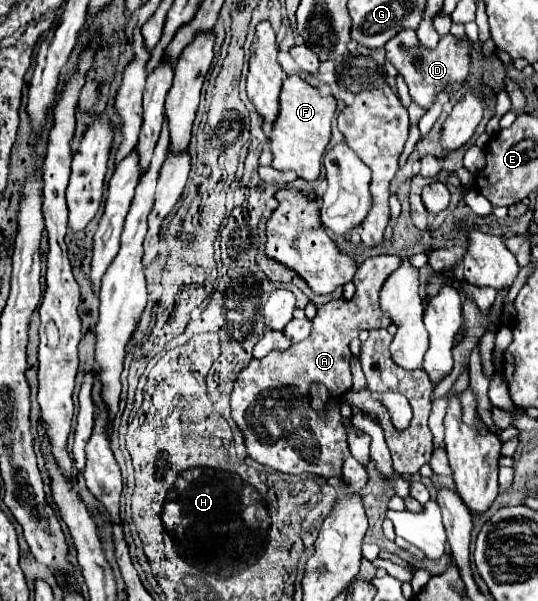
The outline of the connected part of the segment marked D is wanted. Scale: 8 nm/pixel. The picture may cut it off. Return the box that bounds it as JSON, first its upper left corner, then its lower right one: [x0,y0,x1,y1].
[384,29,474,111]

